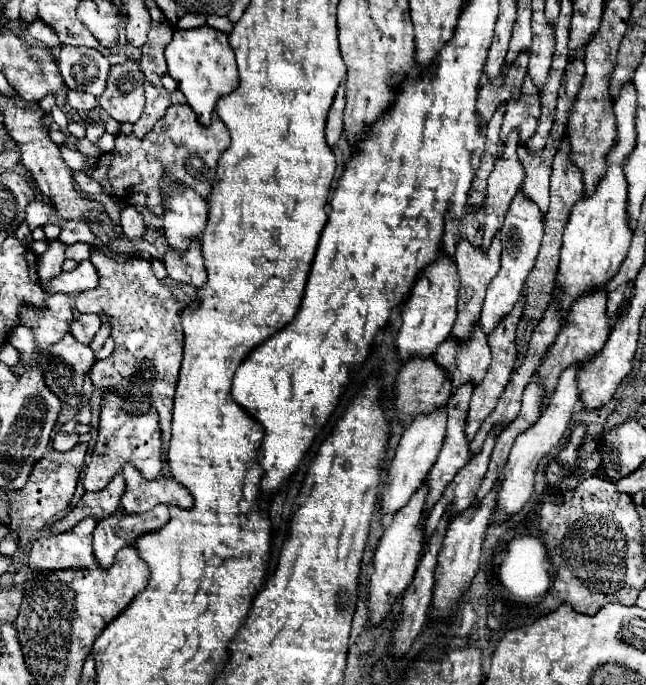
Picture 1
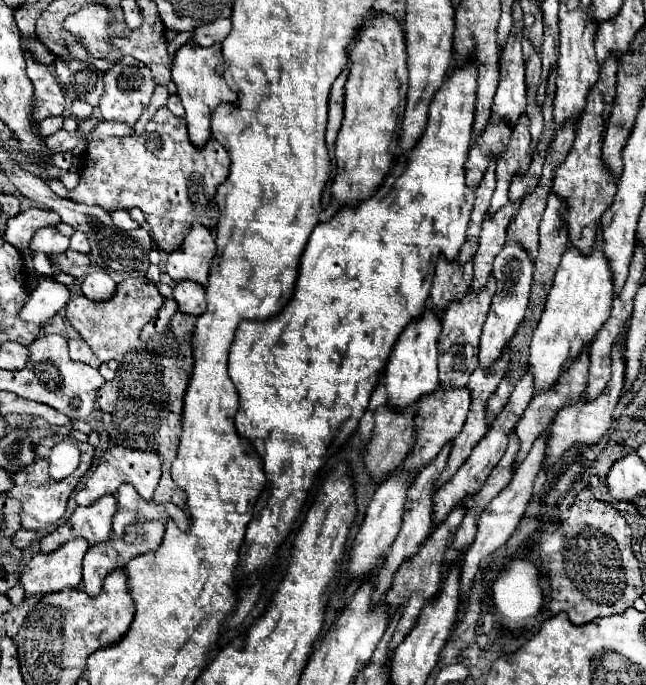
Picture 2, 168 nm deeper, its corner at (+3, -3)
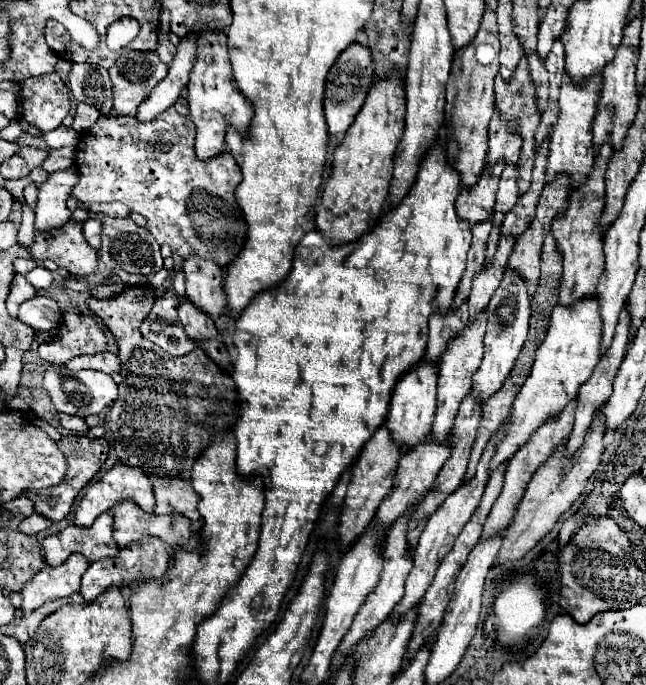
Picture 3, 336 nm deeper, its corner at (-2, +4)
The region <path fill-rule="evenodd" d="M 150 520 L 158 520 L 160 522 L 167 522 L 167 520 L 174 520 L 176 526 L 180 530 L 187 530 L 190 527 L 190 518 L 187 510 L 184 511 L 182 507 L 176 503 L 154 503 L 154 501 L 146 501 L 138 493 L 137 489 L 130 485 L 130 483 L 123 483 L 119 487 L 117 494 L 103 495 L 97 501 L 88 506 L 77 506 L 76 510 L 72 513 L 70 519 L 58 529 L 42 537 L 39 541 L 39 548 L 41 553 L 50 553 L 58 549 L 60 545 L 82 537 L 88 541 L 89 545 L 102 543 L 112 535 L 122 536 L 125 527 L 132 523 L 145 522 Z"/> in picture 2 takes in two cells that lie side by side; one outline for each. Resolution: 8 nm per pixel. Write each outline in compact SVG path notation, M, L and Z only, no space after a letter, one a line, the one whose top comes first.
M123 483L117 491L117 509L113 515L112 535L122 536L125 527L132 523L158 520L174 520L180 530L190 527L187 510L176 503L154 503L146 501L130 483Z
M117 494L103 495L88 506L77 506L70 519L39 541L41 553L50 553L60 545L82 537L89 545L102 543L112 536Z

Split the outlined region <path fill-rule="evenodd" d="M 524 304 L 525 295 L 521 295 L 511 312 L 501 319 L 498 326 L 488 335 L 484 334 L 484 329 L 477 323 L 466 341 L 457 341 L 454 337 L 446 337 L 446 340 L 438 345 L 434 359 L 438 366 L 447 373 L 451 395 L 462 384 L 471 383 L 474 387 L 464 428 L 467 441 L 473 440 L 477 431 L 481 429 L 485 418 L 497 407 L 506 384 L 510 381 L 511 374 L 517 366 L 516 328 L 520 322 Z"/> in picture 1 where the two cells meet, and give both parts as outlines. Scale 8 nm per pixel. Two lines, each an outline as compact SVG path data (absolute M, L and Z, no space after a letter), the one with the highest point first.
M521 295L511 312L509 312L505 318L501 319L501 322L495 327L493 332L488 334L488 345L491 350L492 362L481 384L474 387L471 395L464 428L467 441L473 440L477 431L481 429L481 424L483 424L485 418L497 407L498 401L501 399L502 393L506 388L506 384L510 381L511 374L517 366L516 328L520 322L524 304L525 295Z
M477 323L466 341L446 337L434 356L435 362L447 373L450 380L451 395L460 385L471 383L473 387L481 384L492 362L488 335Z

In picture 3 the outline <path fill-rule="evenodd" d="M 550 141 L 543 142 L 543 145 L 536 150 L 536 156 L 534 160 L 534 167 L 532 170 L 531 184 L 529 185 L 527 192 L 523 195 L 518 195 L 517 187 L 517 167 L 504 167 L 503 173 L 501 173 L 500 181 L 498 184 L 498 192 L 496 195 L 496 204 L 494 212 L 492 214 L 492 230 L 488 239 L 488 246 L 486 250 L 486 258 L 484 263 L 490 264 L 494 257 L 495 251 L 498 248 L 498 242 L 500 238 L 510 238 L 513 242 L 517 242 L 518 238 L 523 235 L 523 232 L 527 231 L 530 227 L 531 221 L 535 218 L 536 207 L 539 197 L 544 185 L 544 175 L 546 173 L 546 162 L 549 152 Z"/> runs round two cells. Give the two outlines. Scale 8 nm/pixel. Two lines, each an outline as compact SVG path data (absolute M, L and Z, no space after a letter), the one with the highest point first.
M549 140L543 142L539 150L536 150L531 184L525 194L519 195L513 209L503 219L500 228L501 238L510 238L513 242L517 242L518 238L523 235L523 232L527 231L531 221L535 218L538 200L545 186L544 175L546 173L549 143Z
M504 167L503 173L501 173L500 181L498 184L498 192L496 195L496 204L491 217L492 230L488 239L486 258L484 260L486 265L491 263L495 251L497 251L498 242L501 238L501 223L503 222L503 219L508 214L508 212L513 209L513 206L515 206L515 203L517 203L517 199L519 199L517 176L517 167Z

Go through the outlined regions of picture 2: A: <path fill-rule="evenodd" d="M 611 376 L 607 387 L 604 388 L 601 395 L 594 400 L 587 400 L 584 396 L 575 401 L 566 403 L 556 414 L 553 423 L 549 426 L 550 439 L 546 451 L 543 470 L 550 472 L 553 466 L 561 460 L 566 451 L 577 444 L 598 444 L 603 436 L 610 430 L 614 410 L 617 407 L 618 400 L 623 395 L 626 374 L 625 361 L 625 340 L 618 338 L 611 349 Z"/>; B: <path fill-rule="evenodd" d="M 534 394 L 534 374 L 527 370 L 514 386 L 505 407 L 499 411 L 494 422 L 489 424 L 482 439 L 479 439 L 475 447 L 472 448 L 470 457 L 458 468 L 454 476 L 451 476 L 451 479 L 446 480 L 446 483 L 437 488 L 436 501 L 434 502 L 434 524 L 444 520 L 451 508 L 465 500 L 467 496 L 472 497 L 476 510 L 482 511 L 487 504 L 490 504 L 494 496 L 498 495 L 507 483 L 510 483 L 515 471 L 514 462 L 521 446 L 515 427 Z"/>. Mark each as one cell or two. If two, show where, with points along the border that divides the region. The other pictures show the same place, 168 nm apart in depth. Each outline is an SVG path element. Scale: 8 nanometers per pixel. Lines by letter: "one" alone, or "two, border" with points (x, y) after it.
A: one
B: two, border (514, 430), (508, 432), (505, 451), (472, 497)

